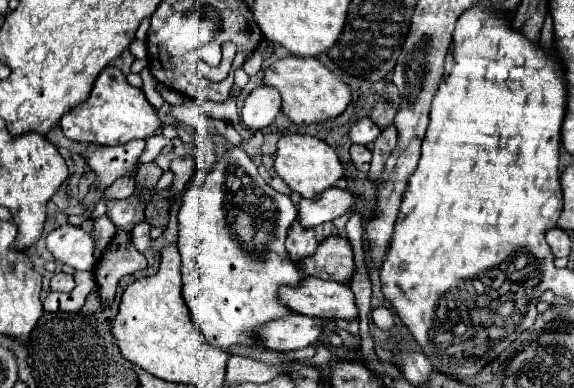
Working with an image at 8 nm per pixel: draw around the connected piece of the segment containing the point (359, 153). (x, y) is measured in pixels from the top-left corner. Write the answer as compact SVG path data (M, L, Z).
M353 144L349 148L349 154L351 154L351 162L355 164L355 168L359 172L369 172L369 162L371 162L371 150L369 148Z

